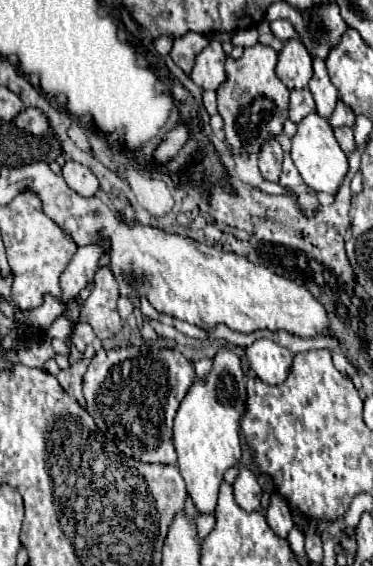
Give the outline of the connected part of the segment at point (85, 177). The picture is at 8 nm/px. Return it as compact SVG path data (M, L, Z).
M66 161L66 165L62 167L62 177L66 179L68 187L82 197L96 195L98 189L100 189L96 175L88 167L84 167L76 161Z

